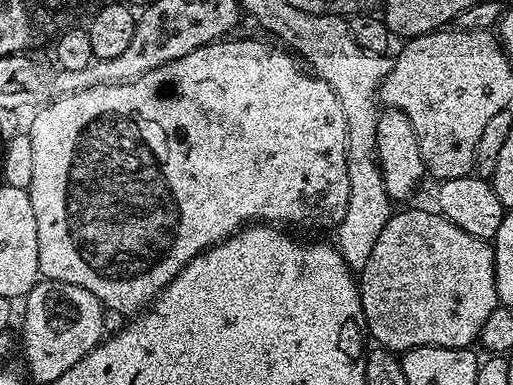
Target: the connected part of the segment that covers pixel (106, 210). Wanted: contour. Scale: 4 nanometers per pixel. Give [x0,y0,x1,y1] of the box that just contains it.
[28,38,348,316]

